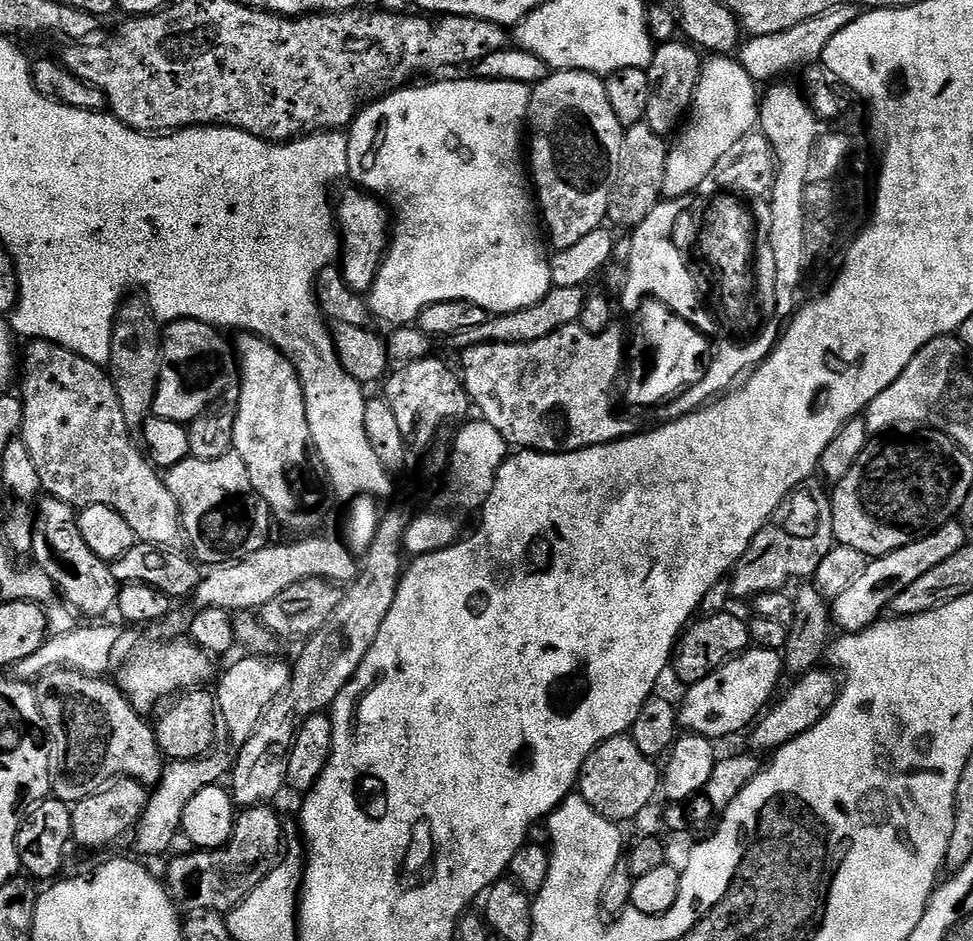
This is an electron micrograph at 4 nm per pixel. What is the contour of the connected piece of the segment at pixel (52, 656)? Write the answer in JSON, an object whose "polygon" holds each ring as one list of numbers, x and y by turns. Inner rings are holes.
{"polygon":[[77,626,61,636,53,635,45,640,41,648,34,650,30,658,22,658,22,662,14,665,14,676,17,680,32,682,54,668,70,668,73,672,104,678,115,673,126,663,129,659,128,651,131,648,132,636,128,632,119,632,116,628]]}

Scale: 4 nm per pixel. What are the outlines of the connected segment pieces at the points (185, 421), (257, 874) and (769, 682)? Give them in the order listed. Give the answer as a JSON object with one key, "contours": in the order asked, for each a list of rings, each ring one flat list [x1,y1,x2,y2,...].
{"contours":[[[174,320,166,328,166,347,162,352,162,367,160,378,156,385,156,397,152,403,153,413,162,418,170,418,182,425,189,425,211,408,225,392,237,383,238,365,234,355,234,348,220,336,211,324,203,324,201,320]],[[257,804,254,808,244,808,236,817,236,825,228,843,222,848,211,850,192,850,189,856,173,855,168,864,166,887,173,900,181,909,189,908,189,913,218,912,227,914,237,908,242,901,280,864,280,858,286,851,286,831,278,813,268,804]],[[749,647,732,660,727,660,718,670,714,670,702,682,691,685,684,696,684,701,678,704,678,724,685,733,693,736,732,736,744,727,755,725,758,717,773,703,777,695,776,687,780,684,780,675,785,675,786,669,780,652,765,648]]]}

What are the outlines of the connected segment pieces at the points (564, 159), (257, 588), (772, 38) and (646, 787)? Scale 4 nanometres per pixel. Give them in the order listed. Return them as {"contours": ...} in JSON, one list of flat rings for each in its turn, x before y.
{"contours":[[[556,70,548,75,541,84,535,85,531,89,531,93,532,97,530,98,528,119,526,121,527,127,530,129,530,144,532,140,532,152,530,148,530,180,534,185,535,195,538,197,538,208,542,213,542,224,546,229,547,239,550,241,551,247,553,244,553,249,559,250,566,246,574,246,574,242,578,242,581,238,586,238,586,234,590,234,590,230,601,227,607,221,610,194,616,185,618,170,622,162,622,142,624,141,626,129,624,125,618,122,614,109,610,107,610,98,606,98,606,86,597,73,579,72,578,70,570,70,569,72]],[[311,536,296,538,293,544,273,543,232,564,209,567,203,573,200,585,196,587,195,607,221,608,233,614,251,613,263,608,266,602,270,602,270,598,278,598,282,590,303,580,330,580,344,586,356,579,358,560,343,539,331,540,328,536]],[[852,4,834,6,834,10,826,10,826,14,818,14,818,18,798,22,798,26,792,27,791,30,782,30,782,34,748,36,745,44,743,41,738,48,740,65,757,85,764,86,769,82,779,81,783,77,780,76,783,72,792,72,795,68,800,70,817,63,823,57,826,46,830,46,830,38,834,38,838,30,846,30,846,26,850,26,850,22,854,22,861,15,861,9,855,8]],[[631,735,615,736,602,742,586,758,580,771,578,795,582,797,602,818,613,822,632,820,662,788,662,772,653,757,642,754,632,741]]]}

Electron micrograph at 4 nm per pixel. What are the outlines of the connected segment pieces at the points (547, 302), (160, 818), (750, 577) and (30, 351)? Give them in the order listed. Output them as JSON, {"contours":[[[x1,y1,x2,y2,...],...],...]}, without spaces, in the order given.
{"contours":[[[552,287,546,294,546,298,542,298,542,302,534,302,534,306,526,306,522,310,489,315,488,320,482,322,482,326,474,326,470,330,462,330,453,334,450,338,450,344,453,344,457,350,463,350,479,344,529,344,530,342,538,342,538,338,546,338,546,334,554,334,558,330,562,330,562,326,577,323,584,309,585,299,584,288]],[[213,750,194,760,173,760,165,763,160,782,151,789,146,810,134,829,136,848,141,852,139,855,144,857,160,856,168,851,171,853,172,843,175,842,176,836,178,840,181,835,182,814,186,814,186,806,190,803,190,798,194,798,198,790,206,790,206,786,220,784,223,776,225,779,231,773,233,763,234,756,231,751,228,753,219,750]],[[809,478,800,484,774,510,774,514,758,530,746,554,730,573,732,594,738,601,751,601,767,592,782,592,797,582,815,577,818,566,834,547,834,522,832,497,829,489,819,479]],[[32,340,22,352,23,426,20,438,24,441,30,458,37,469,41,489,49,496,79,510,90,505,110,506,122,514,134,530,139,543,158,545,160,548,177,549,183,543,180,508,170,494,163,477,143,451,132,444,131,429,122,414,117,391,111,375,98,364,82,358,76,352,50,343,49,340]]]}

